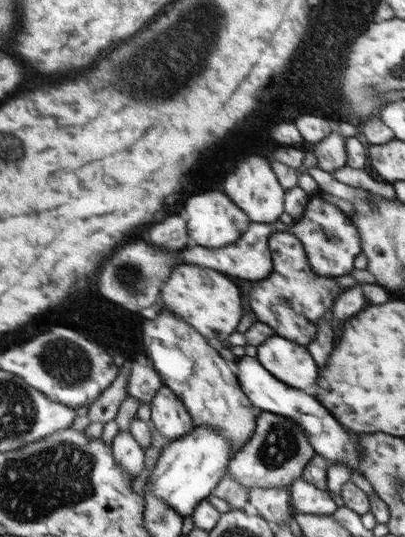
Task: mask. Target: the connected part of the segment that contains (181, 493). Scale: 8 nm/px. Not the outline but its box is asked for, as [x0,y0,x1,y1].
[148,425,232,518]

